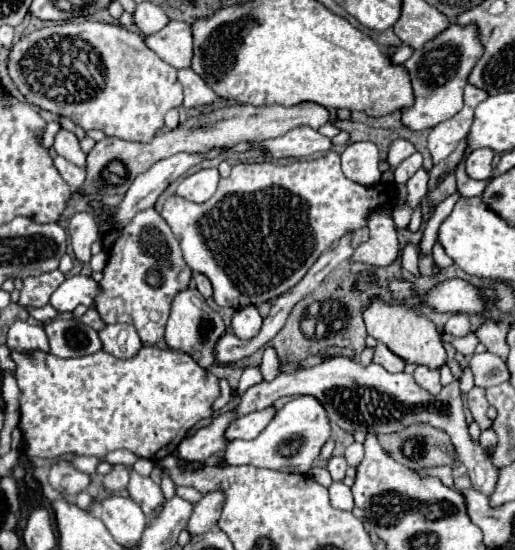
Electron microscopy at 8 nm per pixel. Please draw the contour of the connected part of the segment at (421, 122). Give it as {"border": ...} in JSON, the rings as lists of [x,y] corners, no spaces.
{"border":[[[452,22],[444,32],[440,32],[436,38],[432,38],[430,42],[426,42],[418,52],[414,52],[406,62],[404,68],[408,68],[410,78],[412,78],[412,86],[414,86],[414,96],[416,102],[412,108],[402,110],[402,122],[404,126],[408,126],[410,130],[424,130],[424,128],[432,128],[448,118],[452,118],[456,112],[460,112],[460,108],[464,106],[464,86],[468,84],[468,74],[470,70],[476,66],[476,62],[480,60],[480,56],[484,54],[484,44],[480,40],[480,30],[476,24],[458,24]]]}

